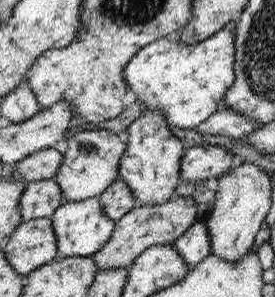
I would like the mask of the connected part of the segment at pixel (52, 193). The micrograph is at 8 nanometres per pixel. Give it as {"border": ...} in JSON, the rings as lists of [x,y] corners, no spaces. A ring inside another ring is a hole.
{"border":[[[53,179],[26,184],[26,190],[19,203],[23,222],[51,218],[62,207],[62,198],[62,188]]]}

